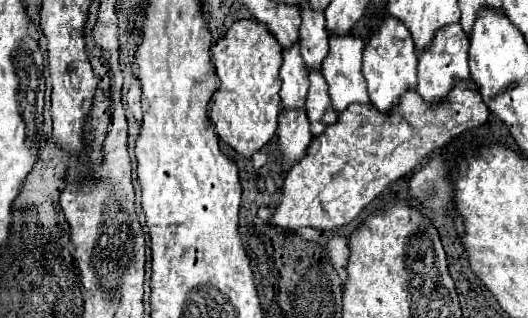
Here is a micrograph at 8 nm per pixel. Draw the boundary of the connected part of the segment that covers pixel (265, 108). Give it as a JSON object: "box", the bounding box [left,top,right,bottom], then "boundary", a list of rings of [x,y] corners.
{"box":[210,20,282,158],"boundary":[[[236,20],[226,36],[214,44],[212,64],[220,78],[220,88],[214,92],[210,106],[214,130],[238,154],[250,158],[252,152],[266,146],[276,134],[282,48],[264,24],[258,24],[256,20]]]}

